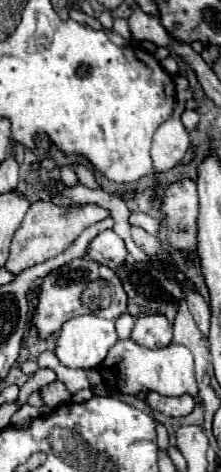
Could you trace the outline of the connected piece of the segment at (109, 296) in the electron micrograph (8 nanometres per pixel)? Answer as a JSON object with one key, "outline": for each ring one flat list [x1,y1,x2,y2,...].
{"outline":[[92,257,74,259,72,263,52,271,42,279,40,303,34,309,32,323,38,329,38,335,46,339,58,333,60,327,76,315,100,315,106,319,118,319,122,313,126,313,126,303,128,295,114,269,94,261]]}

